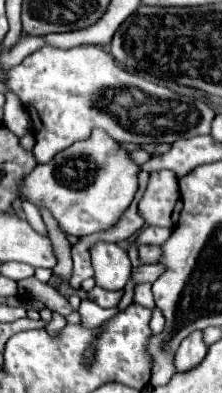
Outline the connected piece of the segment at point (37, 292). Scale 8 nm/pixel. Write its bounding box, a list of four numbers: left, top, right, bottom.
[19,278,73,316]

